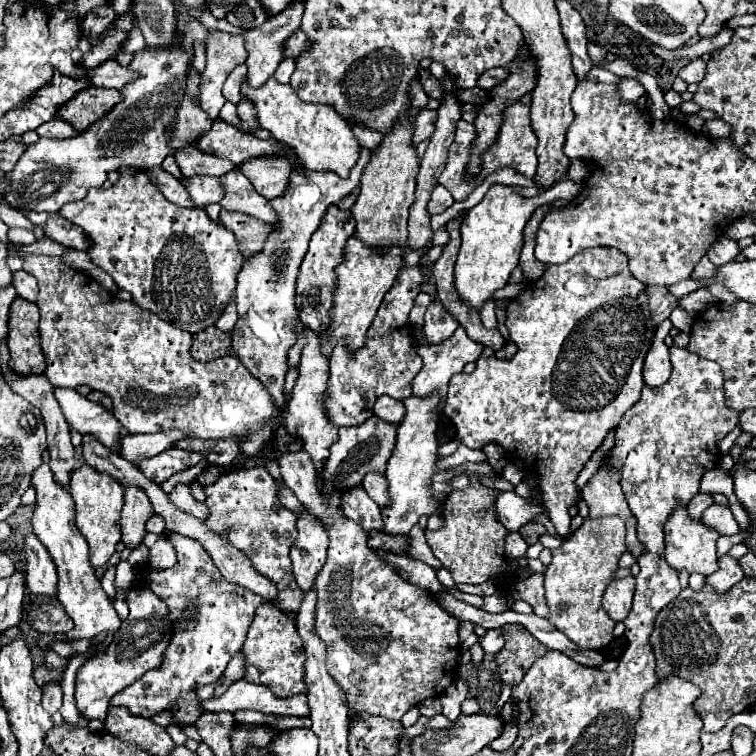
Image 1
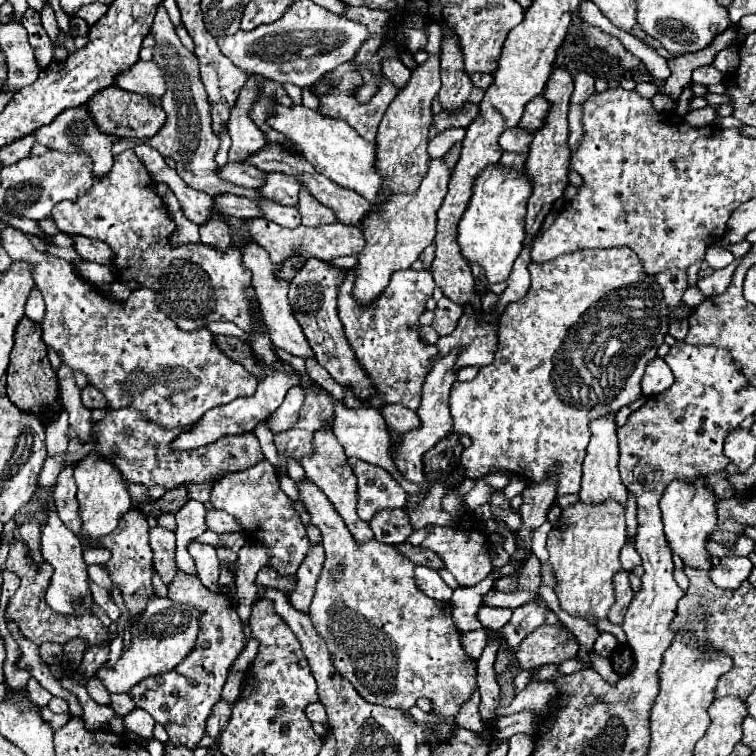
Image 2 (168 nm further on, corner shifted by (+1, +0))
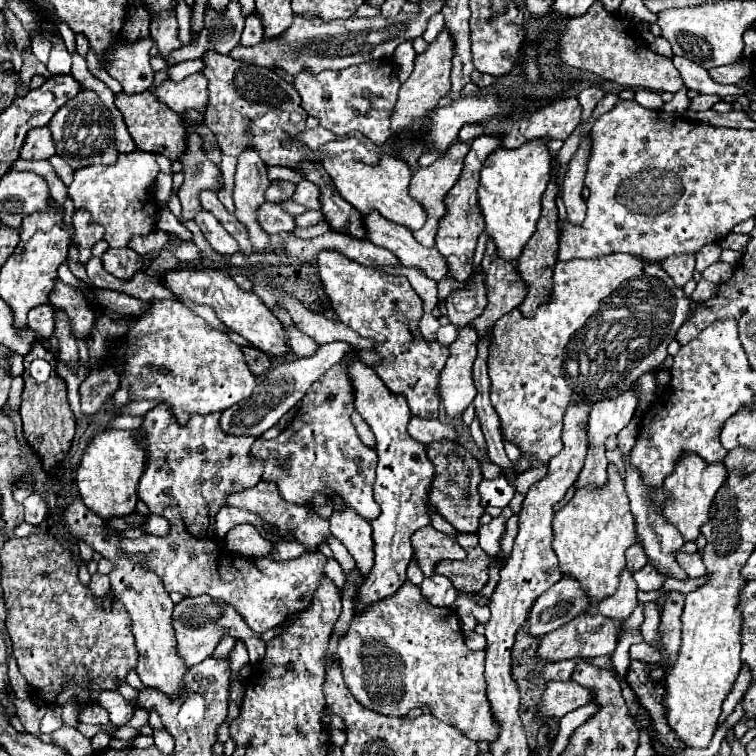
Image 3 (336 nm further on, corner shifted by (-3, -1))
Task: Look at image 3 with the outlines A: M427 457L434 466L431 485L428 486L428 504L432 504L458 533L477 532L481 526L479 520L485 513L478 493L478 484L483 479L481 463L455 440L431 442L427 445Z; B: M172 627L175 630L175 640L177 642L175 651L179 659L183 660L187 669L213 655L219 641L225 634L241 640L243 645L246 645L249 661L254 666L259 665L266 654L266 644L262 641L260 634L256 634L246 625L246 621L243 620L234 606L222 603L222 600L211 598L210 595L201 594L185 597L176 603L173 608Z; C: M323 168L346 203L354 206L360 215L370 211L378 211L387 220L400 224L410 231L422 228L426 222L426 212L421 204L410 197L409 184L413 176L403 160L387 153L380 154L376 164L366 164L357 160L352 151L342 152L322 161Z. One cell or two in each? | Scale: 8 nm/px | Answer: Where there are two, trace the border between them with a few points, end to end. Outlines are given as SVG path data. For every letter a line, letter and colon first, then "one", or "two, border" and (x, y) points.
A: one
B: one
C: one

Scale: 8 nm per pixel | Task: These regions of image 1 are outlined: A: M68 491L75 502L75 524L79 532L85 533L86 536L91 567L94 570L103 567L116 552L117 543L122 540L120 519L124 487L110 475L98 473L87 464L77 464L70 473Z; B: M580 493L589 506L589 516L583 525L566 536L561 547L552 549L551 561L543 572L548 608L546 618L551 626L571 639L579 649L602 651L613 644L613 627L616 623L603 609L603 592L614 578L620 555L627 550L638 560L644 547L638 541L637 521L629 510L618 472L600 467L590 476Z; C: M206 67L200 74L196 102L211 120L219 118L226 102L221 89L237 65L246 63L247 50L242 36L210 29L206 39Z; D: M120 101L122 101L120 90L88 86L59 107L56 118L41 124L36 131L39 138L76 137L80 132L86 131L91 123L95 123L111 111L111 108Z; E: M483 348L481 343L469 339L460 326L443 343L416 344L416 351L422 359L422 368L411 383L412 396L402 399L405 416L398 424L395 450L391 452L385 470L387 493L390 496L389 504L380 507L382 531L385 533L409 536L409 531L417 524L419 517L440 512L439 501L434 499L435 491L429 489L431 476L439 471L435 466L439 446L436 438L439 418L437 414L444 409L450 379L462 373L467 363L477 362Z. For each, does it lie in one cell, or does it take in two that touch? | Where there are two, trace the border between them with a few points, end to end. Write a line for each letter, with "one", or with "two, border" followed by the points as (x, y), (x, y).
A: one
B: two, border (588, 517), (618, 516), (625, 526), (624, 547), (626, 549)
C: one
D: two, border (56, 118), (62, 118), (80, 131)
E: two, border (411, 396), (422, 397), (434, 394), (439, 400), (435, 407), (437, 413)

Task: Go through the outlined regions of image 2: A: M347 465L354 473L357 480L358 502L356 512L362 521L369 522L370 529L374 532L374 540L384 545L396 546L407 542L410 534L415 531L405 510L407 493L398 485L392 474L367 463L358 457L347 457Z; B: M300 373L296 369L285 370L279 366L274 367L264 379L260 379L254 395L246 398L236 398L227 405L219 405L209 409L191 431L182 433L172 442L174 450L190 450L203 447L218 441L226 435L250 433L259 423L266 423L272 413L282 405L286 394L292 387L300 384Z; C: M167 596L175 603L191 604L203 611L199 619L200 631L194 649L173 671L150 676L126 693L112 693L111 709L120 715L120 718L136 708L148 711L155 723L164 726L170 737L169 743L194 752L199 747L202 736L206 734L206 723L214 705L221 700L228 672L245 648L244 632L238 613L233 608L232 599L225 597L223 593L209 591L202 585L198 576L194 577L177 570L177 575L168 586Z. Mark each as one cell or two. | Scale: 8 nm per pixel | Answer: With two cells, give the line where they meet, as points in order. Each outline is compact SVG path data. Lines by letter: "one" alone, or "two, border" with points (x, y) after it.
A: two, border (404, 508), (385, 508), (379, 510), (369, 521)
B: one
C: one

